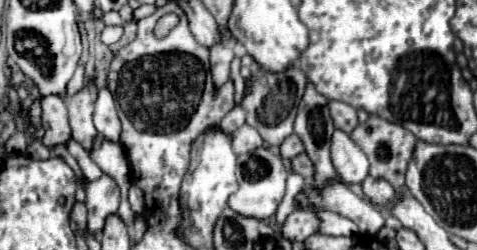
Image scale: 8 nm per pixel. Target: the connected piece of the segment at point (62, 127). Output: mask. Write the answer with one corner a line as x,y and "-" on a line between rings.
59,96
43,98
43,128
45,128
45,136
41,138
41,142
47,148
55,148
55,146
67,144
71,140
67,106

